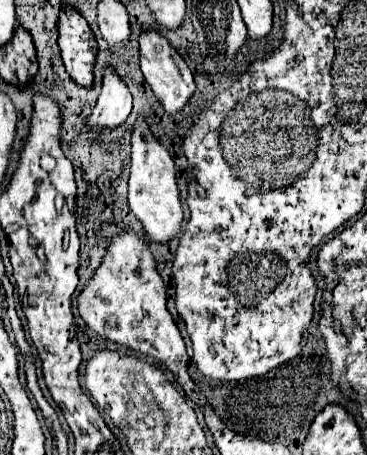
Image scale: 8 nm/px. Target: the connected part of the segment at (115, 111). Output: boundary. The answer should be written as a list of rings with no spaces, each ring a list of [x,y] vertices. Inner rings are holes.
[[[108,66],[102,78],[102,92],[94,106],[94,112],[88,120],[96,128],[116,128],[120,126],[132,110],[132,96],[126,84],[120,80],[116,70]]]

